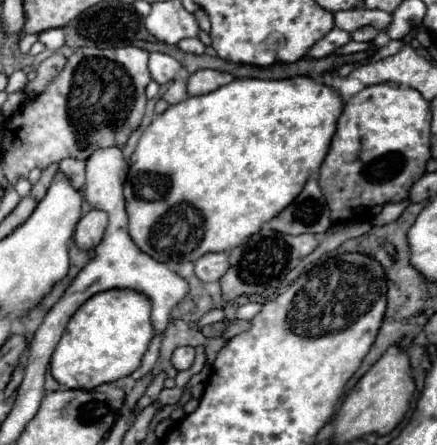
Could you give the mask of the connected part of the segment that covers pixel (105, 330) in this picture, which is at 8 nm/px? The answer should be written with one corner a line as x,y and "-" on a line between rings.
127,288
99,292
71,316
65,334
53,352
51,374
59,384
81,390
93,390
101,384
117,382
141,366
141,358
153,336
151,302
145,294

